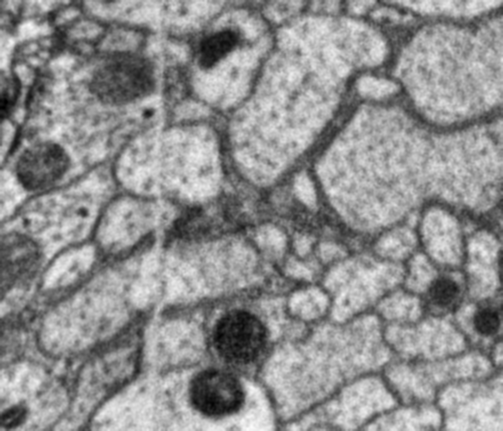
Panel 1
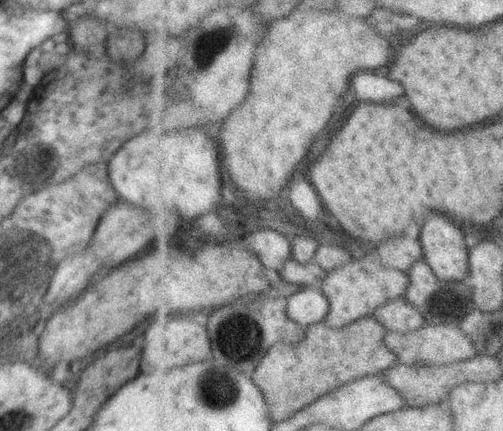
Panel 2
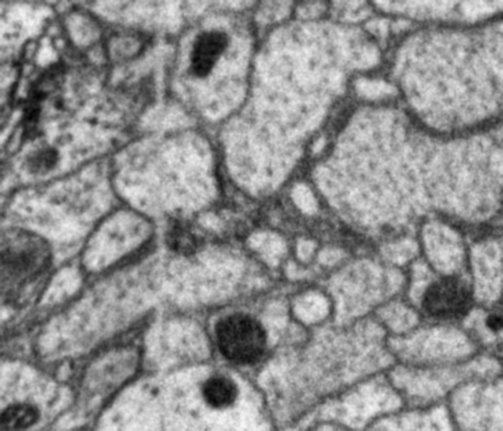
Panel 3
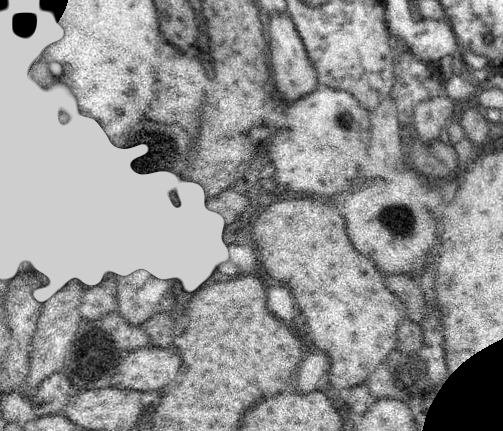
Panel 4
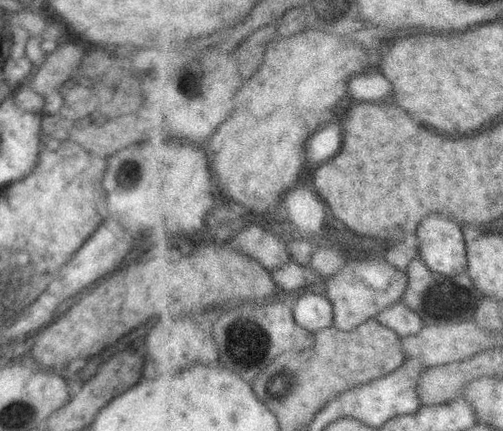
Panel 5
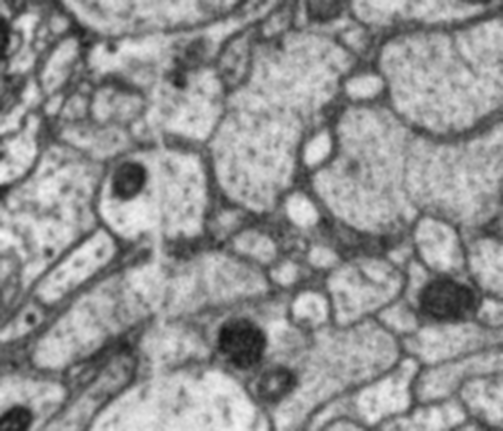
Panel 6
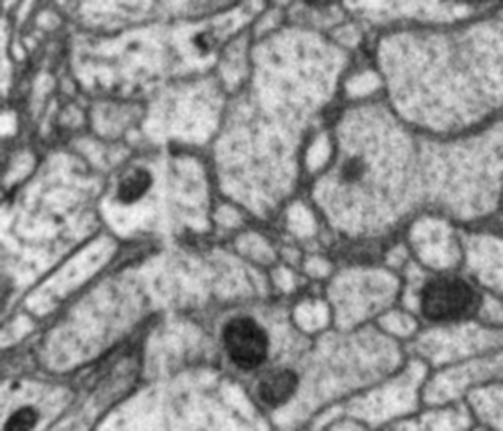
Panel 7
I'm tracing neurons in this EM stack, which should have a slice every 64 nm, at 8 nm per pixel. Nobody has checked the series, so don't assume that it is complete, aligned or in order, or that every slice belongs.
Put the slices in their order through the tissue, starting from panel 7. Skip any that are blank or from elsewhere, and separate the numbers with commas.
7, 6, 5, 4, 3, 2, 1

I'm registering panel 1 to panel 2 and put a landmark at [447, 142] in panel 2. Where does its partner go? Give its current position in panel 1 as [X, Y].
[444, 140]

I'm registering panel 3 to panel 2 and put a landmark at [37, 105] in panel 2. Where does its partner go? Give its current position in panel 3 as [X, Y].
[39, 101]

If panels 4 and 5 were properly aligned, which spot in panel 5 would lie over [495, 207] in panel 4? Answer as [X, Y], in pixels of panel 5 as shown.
[137, 7]

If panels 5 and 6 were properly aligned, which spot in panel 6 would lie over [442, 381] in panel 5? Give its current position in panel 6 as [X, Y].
[435, 381]

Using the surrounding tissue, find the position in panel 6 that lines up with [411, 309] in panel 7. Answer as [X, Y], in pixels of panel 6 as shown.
[412, 307]

